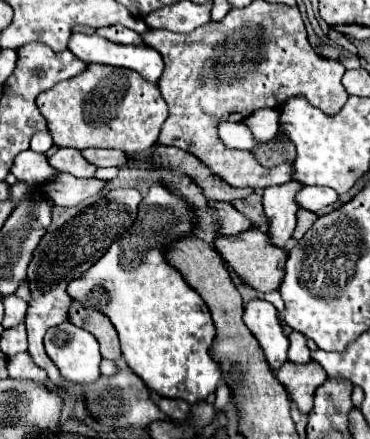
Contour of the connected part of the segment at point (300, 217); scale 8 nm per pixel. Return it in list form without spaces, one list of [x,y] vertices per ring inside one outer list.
[[[299,210],[299,212],[297,212],[297,226],[295,226],[295,230],[293,230],[293,238],[295,238],[295,240],[303,238],[303,234],[311,228],[311,222],[315,222],[315,218],[317,218],[317,214],[313,214],[313,212],[309,212],[309,210]]]

